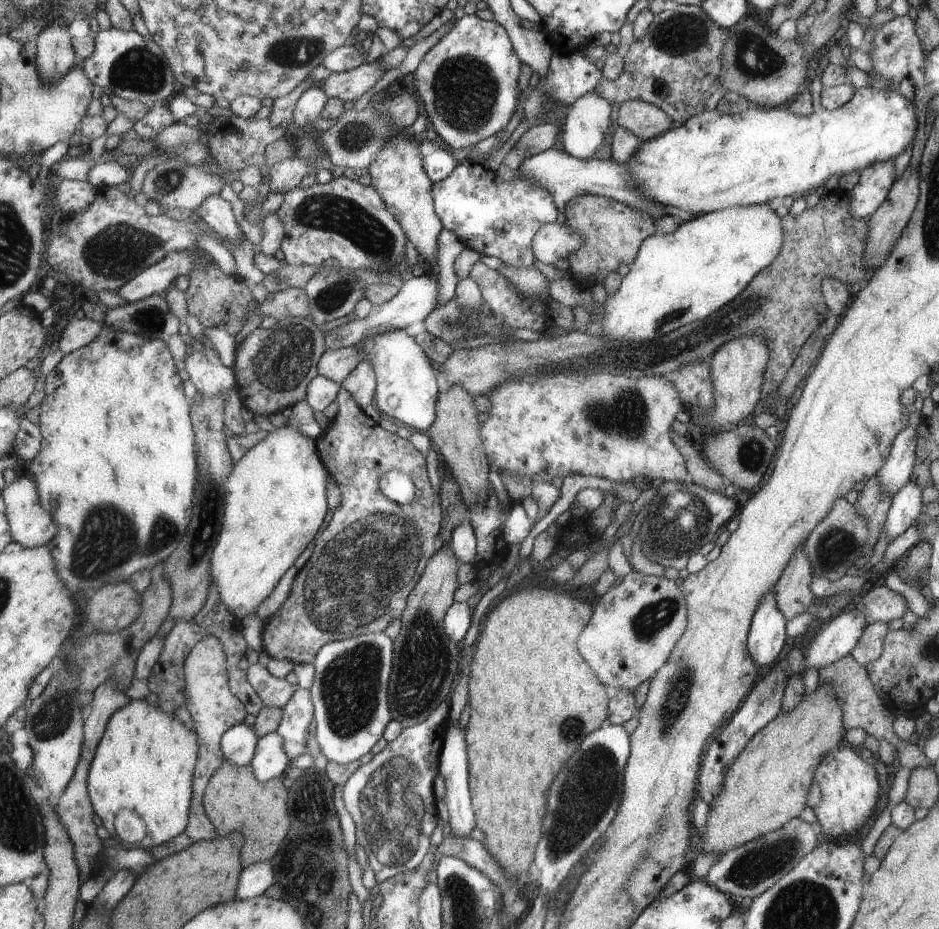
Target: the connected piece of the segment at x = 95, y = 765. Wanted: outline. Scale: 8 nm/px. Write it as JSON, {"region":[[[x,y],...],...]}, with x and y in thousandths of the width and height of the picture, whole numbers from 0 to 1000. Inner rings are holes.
{"region":[[[138,752],[132,761],[118,771],[96,827],[94,847],[105,885],[126,905],[127,911],[158,915],[195,896],[200,887],[204,835],[208,833],[210,816],[212,816],[212,802],[209,798],[209,789],[200,786],[186,770],[176,766],[166,757],[159,758],[154,752]],[[131,871],[145,874],[154,886],[154,900],[145,907],[133,907],[126,899],[122,882]]]}

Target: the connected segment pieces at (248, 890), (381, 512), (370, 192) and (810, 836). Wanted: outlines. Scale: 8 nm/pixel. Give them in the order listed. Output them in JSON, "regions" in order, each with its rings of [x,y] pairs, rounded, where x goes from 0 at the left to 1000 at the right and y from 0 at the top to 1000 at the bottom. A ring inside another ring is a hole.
{"regions":[[[[286,927],[267,929],[257,939],[250,967],[259,969],[279,963],[289,952],[291,952],[291,941]]],[[[362,417],[357,431],[360,435],[358,447],[335,475],[341,494],[360,523],[363,539],[342,573],[338,573],[333,594],[312,621],[309,638],[296,658],[281,670],[279,678],[278,689],[285,706],[306,709],[313,716],[331,714],[346,692],[389,681],[408,681],[416,667],[425,666],[456,603],[466,592],[461,582],[469,575],[472,562],[469,535],[455,517],[450,491],[433,473],[406,462],[391,449],[368,418]],[[414,505],[423,505],[438,515],[442,527],[435,541],[415,539],[403,526],[404,513]]],[[[364,188],[346,198],[333,197],[327,202],[314,200],[301,209],[301,219],[293,228],[301,242],[297,266],[306,285],[380,292],[389,287],[400,294],[424,285],[423,278],[429,273],[431,263],[430,247],[394,198],[389,200]]],[[[850,878],[845,879],[830,891],[768,919],[764,928],[755,934],[749,947],[759,953],[765,959],[782,964],[784,970],[793,964],[801,968],[813,959],[817,959],[862,916],[865,916],[871,910],[870,899],[864,893],[862,886],[853,884]]]]}

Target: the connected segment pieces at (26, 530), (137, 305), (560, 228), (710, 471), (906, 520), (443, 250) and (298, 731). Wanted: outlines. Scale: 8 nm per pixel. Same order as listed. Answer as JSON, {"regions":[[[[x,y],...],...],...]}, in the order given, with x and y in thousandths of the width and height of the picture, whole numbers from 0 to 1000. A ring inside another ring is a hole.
{"regions":[[[[16,515],[2,529],[14,579],[29,590],[52,587],[62,576],[64,566],[43,539],[37,516]]],[[[162,316],[154,321],[135,326],[130,330],[115,333],[110,348],[126,356],[135,356],[141,358],[144,366],[150,365],[169,365],[176,367],[186,385],[187,396],[192,398],[195,409],[200,407],[199,399],[195,394],[194,385],[197,383],[197,368],[191,363],[195,350],[192,344],[180,334],[175,316]]],[[[591,238],[580,240],[567,254],[567,272],[570,283],[589,285],[597,279],[606,278],[622,265],[621,252]]],[[[719,464],[712,465],[720,482],[727,489],[731,506],[735,518],[756,529],[770,530],[773,519],[756,499],[749,496],[743,482],[732,468],[723,468]]],[[[968,516],[950,534],[939,571],[942,572],[944,582],[949,583],[968,566],[972,565],[983,549],[982,532],[976,518]]],[[[470,245],[465,253],[464,279],[462,280],[462,294],[468,302],[464,330],[483,319],[483,310],[488,302],[482,293],[483,280],[494,267],[494,263],[482,250]]],[[[315,741],[310,751],[300,760],[295,790],[300,794],[300,804],[309,817],[326,812],[327,781],[334,773],[334,762],[327,742]]]]}

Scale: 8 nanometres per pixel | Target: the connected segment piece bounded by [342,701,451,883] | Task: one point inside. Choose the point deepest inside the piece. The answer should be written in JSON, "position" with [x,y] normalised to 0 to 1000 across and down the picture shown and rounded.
{"position":[415,859]}

